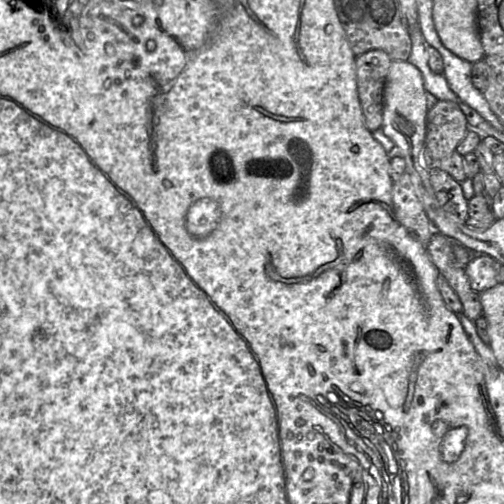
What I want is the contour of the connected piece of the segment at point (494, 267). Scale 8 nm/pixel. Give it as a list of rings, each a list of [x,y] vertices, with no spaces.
[[[473,255],[464,268],[471,288],[479,294],[497,285],[500,266],[491,256]]]

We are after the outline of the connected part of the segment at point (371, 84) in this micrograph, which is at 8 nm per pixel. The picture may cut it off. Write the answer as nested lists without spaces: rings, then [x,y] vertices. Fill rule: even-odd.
[[[371,50],[355,60],[358,96],[365,126],[370,132],[382,127],[384,86],[392,63],[382,50]]]

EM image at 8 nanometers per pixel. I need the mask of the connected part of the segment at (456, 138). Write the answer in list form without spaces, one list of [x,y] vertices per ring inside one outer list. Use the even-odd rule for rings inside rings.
[[[438,100],[426,118],[425,146],[433,160],[440,161],[454,152],[468,130],[466,116],[459,105]]]

